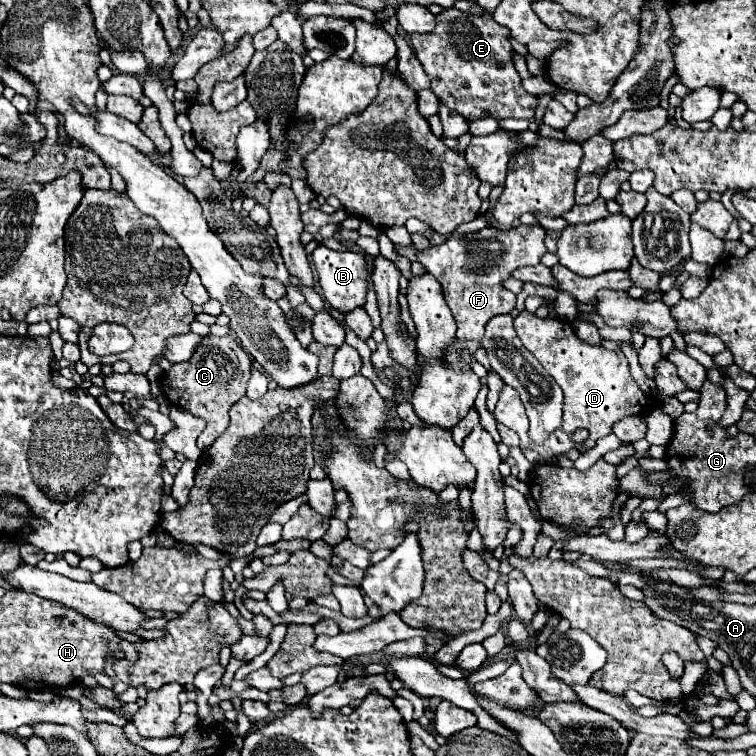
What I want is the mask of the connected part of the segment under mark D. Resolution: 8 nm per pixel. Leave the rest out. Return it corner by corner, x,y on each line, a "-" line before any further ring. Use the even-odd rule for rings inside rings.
523,310
517,318
515,318
515,330
517,336
521,338
523,346
541,362
541,366
553,376
553,380
561,386
563,390
563,424
557,428
549,436
549,440
545,440
545,444
541,446
533,446
527,438
527,414
525,408
521,404
521,398
517,394
517,390
513,390
511,386
505,386
497,408
493,412
495,420
505,424
507,428
515,430
521,438
521,448
531,448
535,452
541,454
543,460
551,460
563,452
569,452
571,448
579,448
579,450
589,450
595,446
595,442
601,436
611,434
613,426
629,416
639,416
645,408
655,408
657,400
653,400
651,394
645,394
639,384
635,382
635,378
629,372
629,362
623,356
623,352
613,352
607,350
603,346
591,346
587,342
583,342
581,338
577,338
577,334
573,332
573,326
565,320
559,318
539,318
527,310
-
579,428
587,428
589,430
589,438
583,444
573,442
573,432

